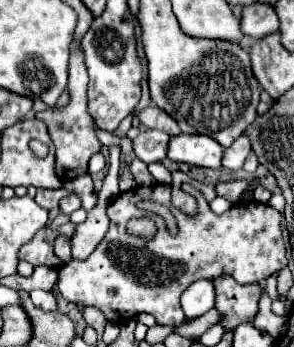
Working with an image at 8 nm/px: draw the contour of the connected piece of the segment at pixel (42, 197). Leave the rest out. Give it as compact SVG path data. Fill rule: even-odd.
M38 188L38 194L36 194L36 202L46 208L46 210L52 210L58 206L58 200L62 200L64 196L68 196L70 192L66 188L58 188L58 190L44 190L44 188Z

